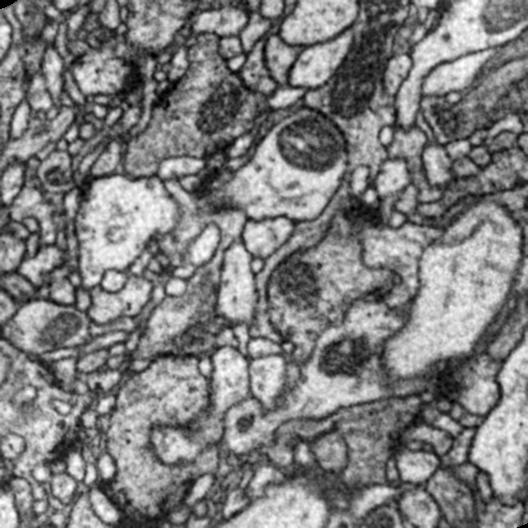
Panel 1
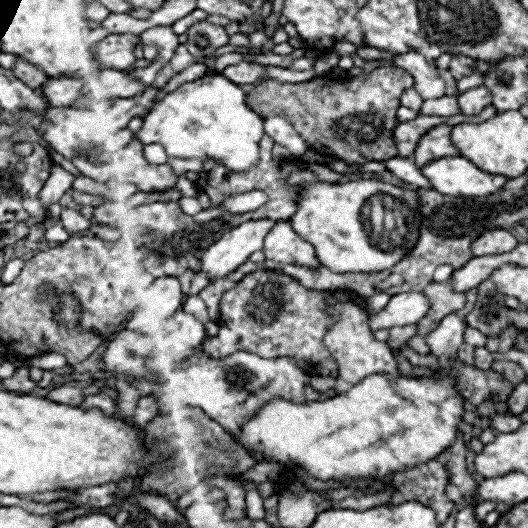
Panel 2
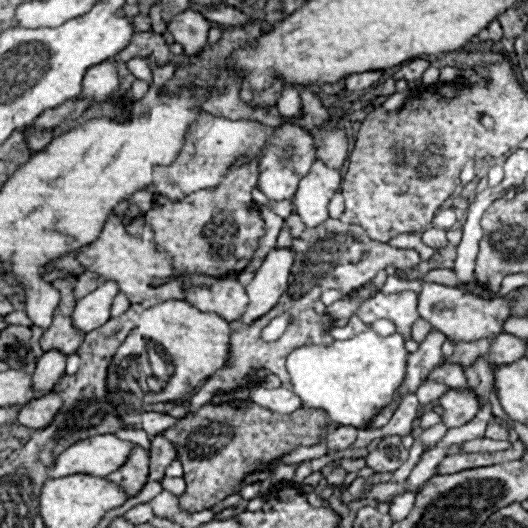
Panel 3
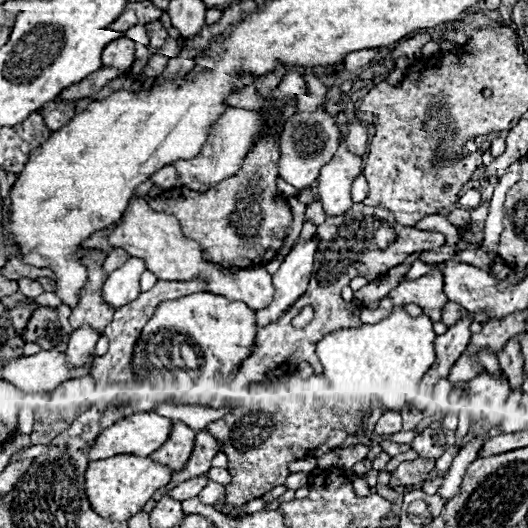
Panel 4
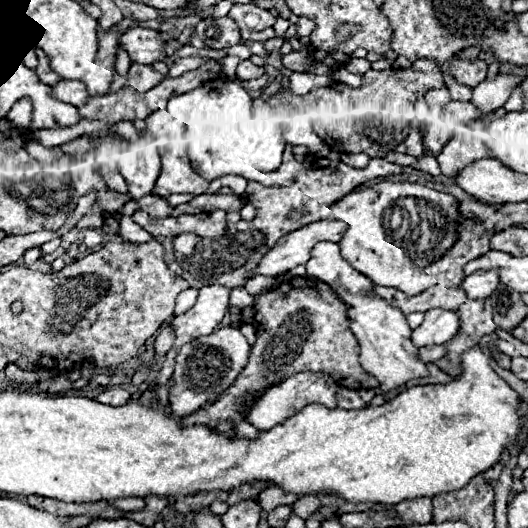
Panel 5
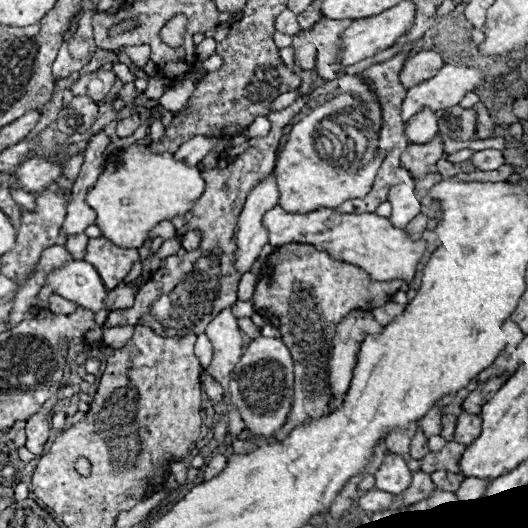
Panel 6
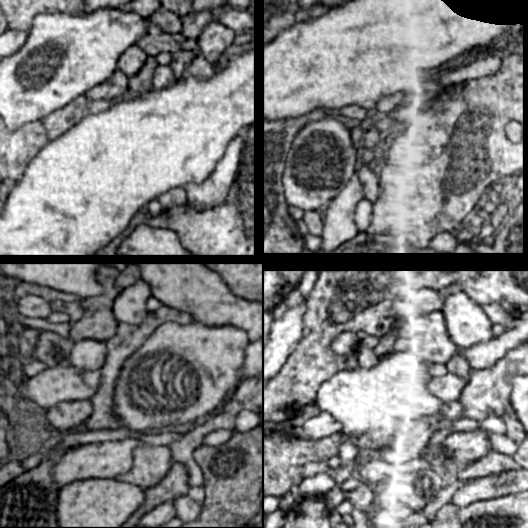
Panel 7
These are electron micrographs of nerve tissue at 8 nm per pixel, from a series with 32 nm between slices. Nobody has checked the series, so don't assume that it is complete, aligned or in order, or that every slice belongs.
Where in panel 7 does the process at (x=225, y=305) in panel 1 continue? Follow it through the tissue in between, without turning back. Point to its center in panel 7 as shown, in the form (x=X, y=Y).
(x=285, y=332)

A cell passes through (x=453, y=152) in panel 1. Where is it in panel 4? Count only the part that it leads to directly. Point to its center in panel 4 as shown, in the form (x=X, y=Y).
(x=48, y=299)

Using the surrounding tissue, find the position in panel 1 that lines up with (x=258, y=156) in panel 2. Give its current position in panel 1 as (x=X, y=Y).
(x=180, y=202)

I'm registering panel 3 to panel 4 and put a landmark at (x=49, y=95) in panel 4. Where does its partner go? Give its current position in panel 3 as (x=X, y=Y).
(x=29, y=115)

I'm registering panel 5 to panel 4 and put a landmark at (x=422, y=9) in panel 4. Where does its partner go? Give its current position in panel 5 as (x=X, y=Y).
(x=31, y=412)

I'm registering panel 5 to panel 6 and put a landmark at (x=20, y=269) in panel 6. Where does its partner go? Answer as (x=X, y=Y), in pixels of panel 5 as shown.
(x=93, y=119)

